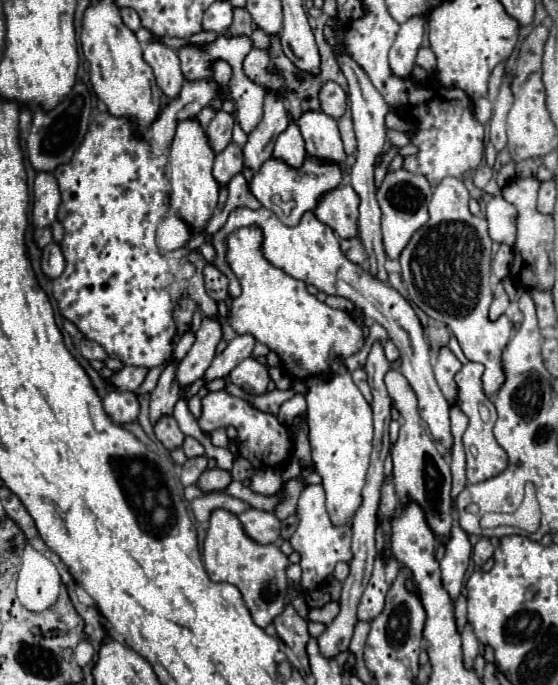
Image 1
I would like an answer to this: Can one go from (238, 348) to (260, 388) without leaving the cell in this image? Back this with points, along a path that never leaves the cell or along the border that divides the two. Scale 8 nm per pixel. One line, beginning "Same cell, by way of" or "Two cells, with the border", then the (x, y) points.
Two cells, with the border (227, 379), (230, 372), (240, 362), (243, 362), (246, 358), (253, 357)

